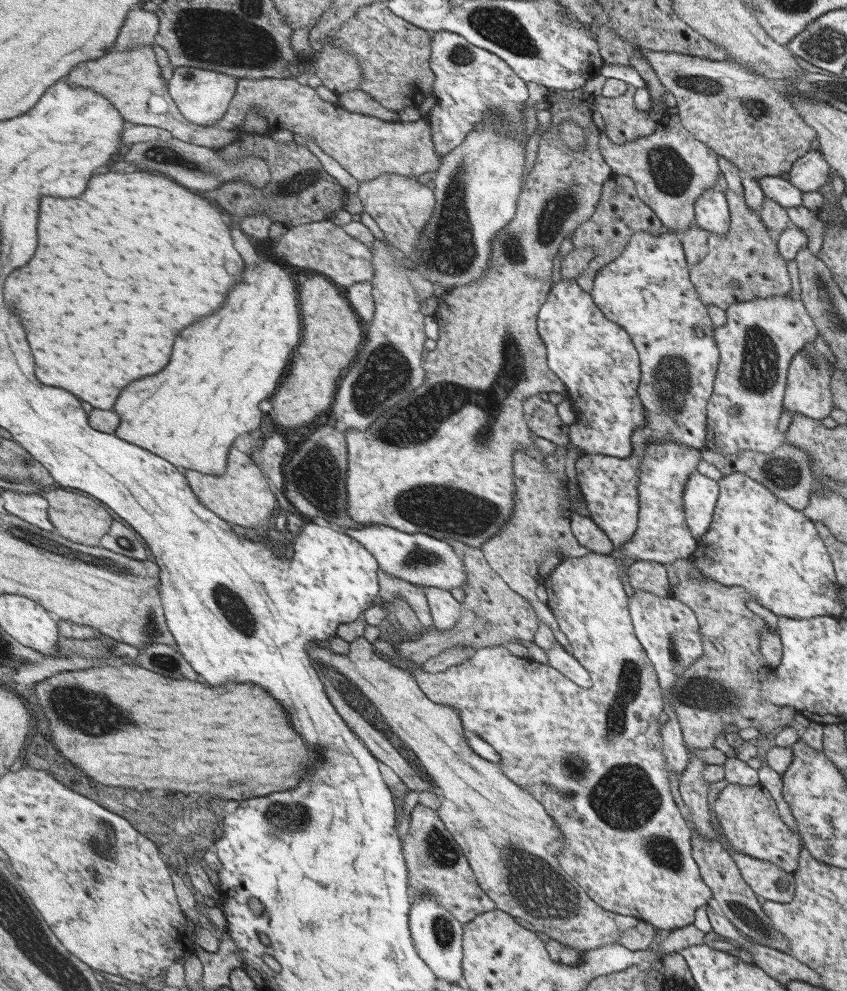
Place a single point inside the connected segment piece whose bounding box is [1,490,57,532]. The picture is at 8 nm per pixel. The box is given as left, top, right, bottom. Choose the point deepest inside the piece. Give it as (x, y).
(34, 508)

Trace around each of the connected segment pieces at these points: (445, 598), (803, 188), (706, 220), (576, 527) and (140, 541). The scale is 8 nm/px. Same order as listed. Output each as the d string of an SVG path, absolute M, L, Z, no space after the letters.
M423 586L434 616L433 627L437 630L451 630L462 618L461 602L449 590Z
M812 150L792 164L787 180L801 192L822 190L823 187L828 186L829 167L823 160L822 154L818 150Z
M712 188L704 190L704 194L695 202L695 224L709 235L716 236L728 231L730 216L725 195Z
M577 513L570 515L570 531L575 540L591 553L609 554L613 550L610 537L606 535L588 516Z
M114 521L111 530L102 538L101 546L119 554L128 554L137 560L152 559L146 540L131 526Z

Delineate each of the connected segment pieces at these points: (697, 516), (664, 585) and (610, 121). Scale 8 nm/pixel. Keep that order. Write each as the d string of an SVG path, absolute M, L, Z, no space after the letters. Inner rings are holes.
M698 472L690 474L684 484L682 505L688 529L694 538L707 532L719 494L717 483Z
M637 560L628 566L627 576L634 590L650 592L661 598L667 598L672 594L665 566L661 563Z
M629 86L629 90L615 98L594 96L591 102L599 111L604 123L603 133L615 144L624 144L653 134L657 124L645 112L636 108L633 95L636 88Z

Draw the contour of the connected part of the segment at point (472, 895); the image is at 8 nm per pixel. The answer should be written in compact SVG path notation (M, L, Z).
M421 804L413 808L403 846L409 866L409 884L415 888L416 900L423 893L435 895L465 925L479 915L497 909L497 903L479 885L464 850L455 842L438 810Z

